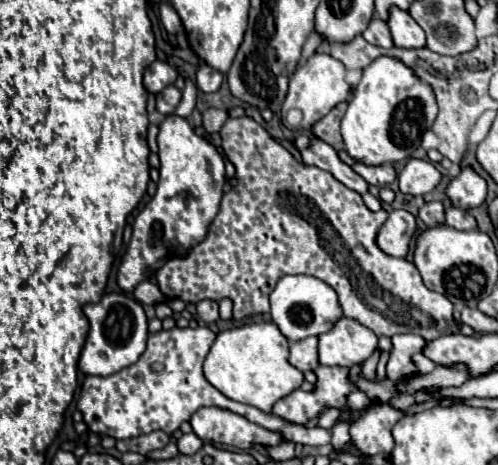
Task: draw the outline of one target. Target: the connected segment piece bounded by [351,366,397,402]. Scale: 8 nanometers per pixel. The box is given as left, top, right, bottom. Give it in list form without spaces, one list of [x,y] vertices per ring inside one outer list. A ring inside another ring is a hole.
[[[351,366],[351,376],[355,384],[359,384],[359,388],[369,396],[371,402],[389,402],[397,394],[397,388],[391,380],[371,382],[367,378],[361,378],[359,374],[361,374],[361,366]]]

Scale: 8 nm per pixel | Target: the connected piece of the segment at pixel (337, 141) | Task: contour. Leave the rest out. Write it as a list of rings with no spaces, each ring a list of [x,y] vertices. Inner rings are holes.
[[[347,102],[337,104],[323,120],[319,120],[319,124],[315,124],[311,128],[311,136],[327,142],[337,152],[343,150],[343,140],[341,140],[341,134],[339,134],[339,122],[341,122],[341,118],[345,114],[345,108],[347,108]]]

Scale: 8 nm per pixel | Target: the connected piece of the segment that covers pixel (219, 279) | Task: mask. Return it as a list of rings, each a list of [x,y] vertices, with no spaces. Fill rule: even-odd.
[[[229,118],[219,134],[223,138],[223,152],[235,166],[237,184],[223,194],[219,212],[213,218],[207,236],[193,246],[187,256],[173,256],[155,272],[157,286],[167,300],[181,298],[197,304],[203,298],[215,302],[231,298],[233,318],[239,320],[269,312],[269,294],[279,278],[287,274],[305,274],[329,284],[337,292],[343,314],[361,322],[377,336],[411,332],[431,342],[439,334],[457,332],[457,324],[453,322],[453,304],[445,296],[425,288],[415,264],[403,258],[393,258],[377,248],[375,234],[387,220],[385,210],[369,212],[363,198],[345,184],[339,184],[335,176],[297,162],[293,154],[277,144],[253,118]]]

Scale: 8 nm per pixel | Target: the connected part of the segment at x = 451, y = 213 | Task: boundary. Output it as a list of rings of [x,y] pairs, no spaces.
[[[455,206],[445,208],[445,224],[455,228],[455,230],[473,230],[473,228],[477,228],[475,218],[467,210],[461,210],[461,208],[455,208]]]

